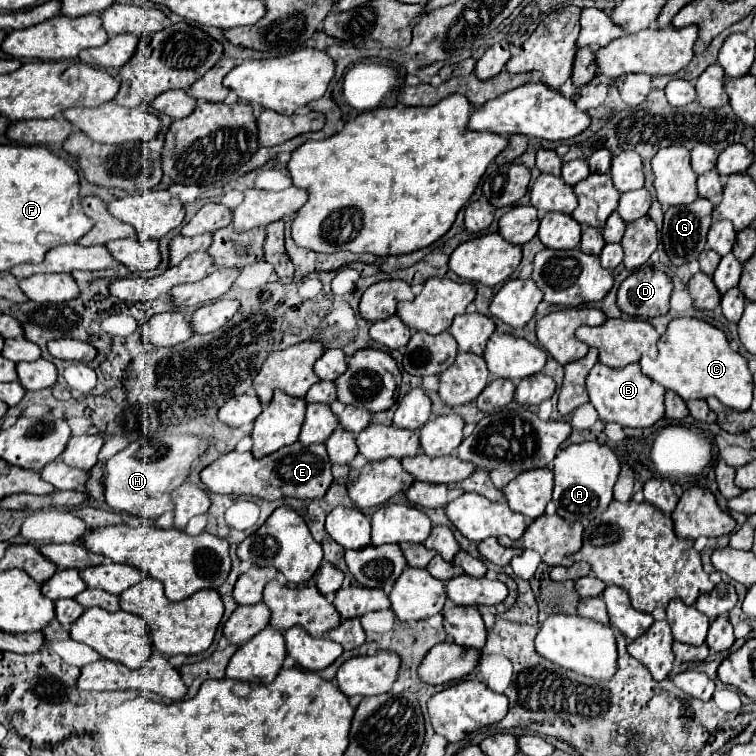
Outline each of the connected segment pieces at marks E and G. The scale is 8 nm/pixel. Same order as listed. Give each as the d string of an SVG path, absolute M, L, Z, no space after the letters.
M292 443L276 453L270 453L262 459L254 459L252 453L238 453L230 451L210 463L200 473L202 483L212 493L222 495L256 495L266 501L276 501L282 497L296 497L296 499L318 499L326 493L326 489L332 483L330 473L330 459L326 453L326 445L308 445Z
M696 199L686 207L670 207L664 213L662 243L672 265L684 265L696 259L706 245L714 205L708 199Z

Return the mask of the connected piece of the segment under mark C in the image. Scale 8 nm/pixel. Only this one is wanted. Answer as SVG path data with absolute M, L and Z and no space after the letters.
M678 317L668 325L666 333L660 337L658 351L660 353L656 359L642 355L642 373L650 375L654 381L674 391L684 401L716 397L722 405L734 411L750 409L752 373L746 367L746 359L730 349L728 339L720 329L694 317Z

